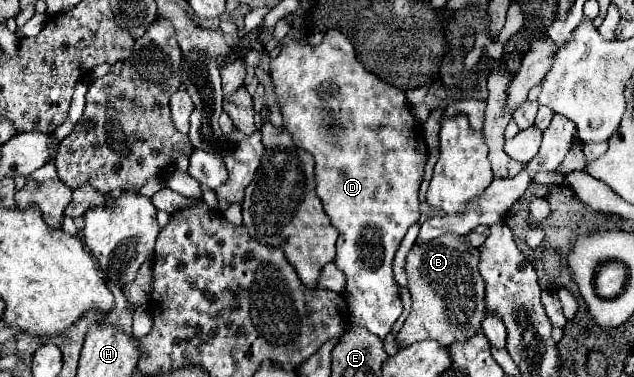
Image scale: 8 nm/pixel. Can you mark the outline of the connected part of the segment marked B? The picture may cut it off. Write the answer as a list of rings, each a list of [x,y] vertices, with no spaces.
[[[445,234],[433,242],[411,248],[405,272],[413,308],[395,336],[401,348],[427,338],[437,340],[441,346],[449,346],[453,342],[465,342],[481,330],[485,318],[485,284],[477,264],[479,250],[465,244],[457,234]]]

